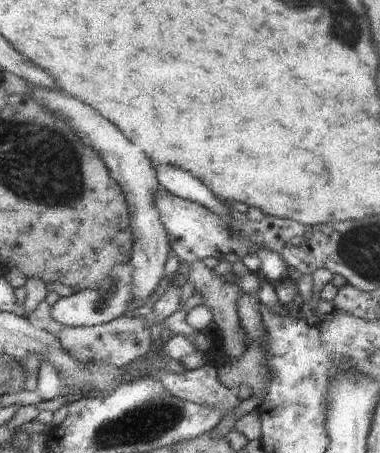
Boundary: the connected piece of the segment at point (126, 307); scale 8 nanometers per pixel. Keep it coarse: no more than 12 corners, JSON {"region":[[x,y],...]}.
{"region":[[134,264],[112,268],[104,286],[62,297],[51,316],[93,327],[130,311]]}

